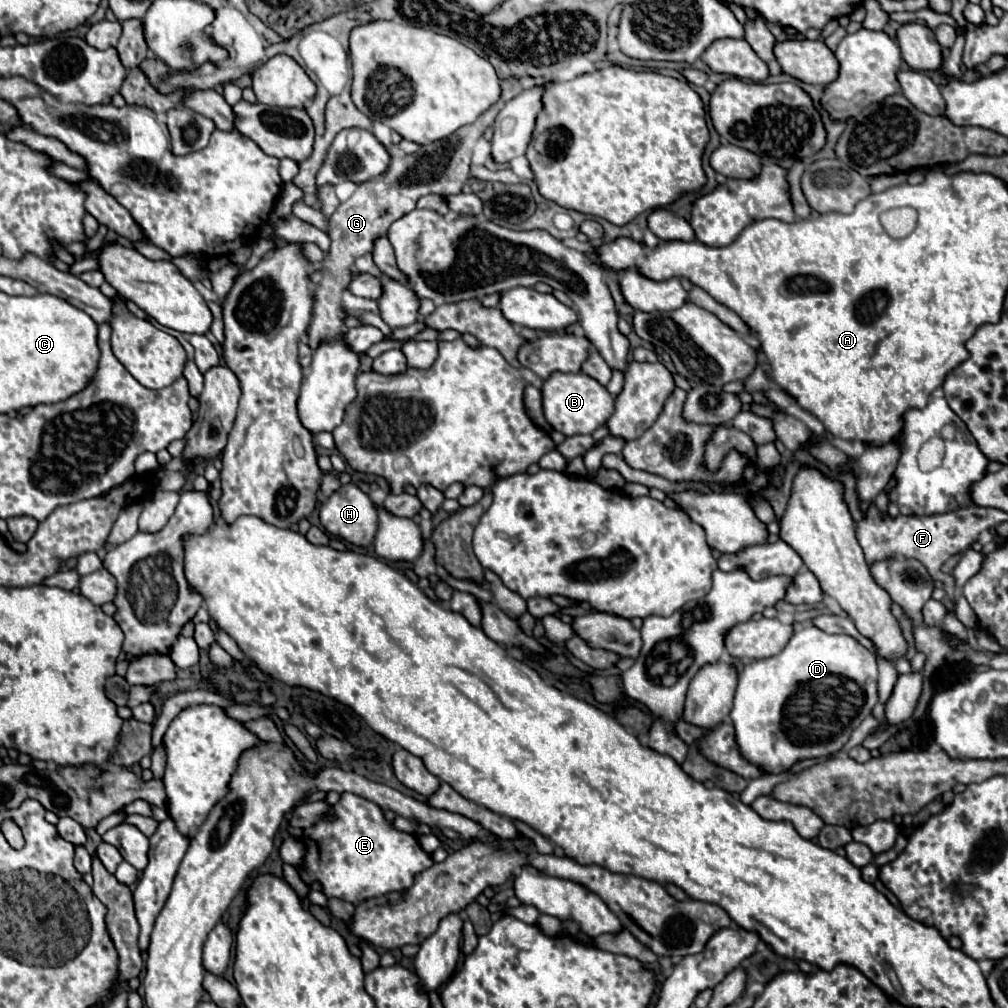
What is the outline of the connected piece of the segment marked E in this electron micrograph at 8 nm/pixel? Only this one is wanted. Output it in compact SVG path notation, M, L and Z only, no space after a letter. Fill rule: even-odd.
M341 793L339 803L315 825L303 829L301 839L305 845L303 863L297 867L301 879L307 885L317 881L327 897L337 897L353 905L391 891L407 891L415 875L433 865L431 855L423 851L417 837L397 831L377 803L355 793Z

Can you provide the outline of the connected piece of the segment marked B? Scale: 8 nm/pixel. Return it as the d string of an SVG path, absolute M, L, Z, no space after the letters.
M551 373L541 387L543 395L543 413L553 429L571 437L571 435L591 435L601 427L613 413L613 397L607 389L585 373Z

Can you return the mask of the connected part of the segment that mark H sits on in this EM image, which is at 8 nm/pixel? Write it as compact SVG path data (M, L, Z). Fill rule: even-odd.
M355 483L341 485L321 507L323 527L359 547L367 547L377 533L377 509Z

